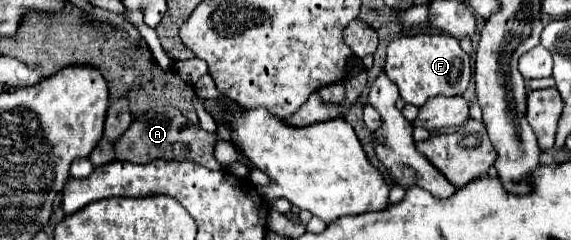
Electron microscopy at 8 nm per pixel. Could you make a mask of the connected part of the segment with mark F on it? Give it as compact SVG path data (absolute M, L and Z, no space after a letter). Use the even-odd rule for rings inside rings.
M415 35L415 37L399 37L393 39L387 47L387 59L383 67L385 75L399 87L399 95L403 97L405 103L411 103L415 107L421 107L427 99L445 95L445 97L455 97L463 95L469 87L471 81L471 59L469 55L461 49L459 41L451 35Z

